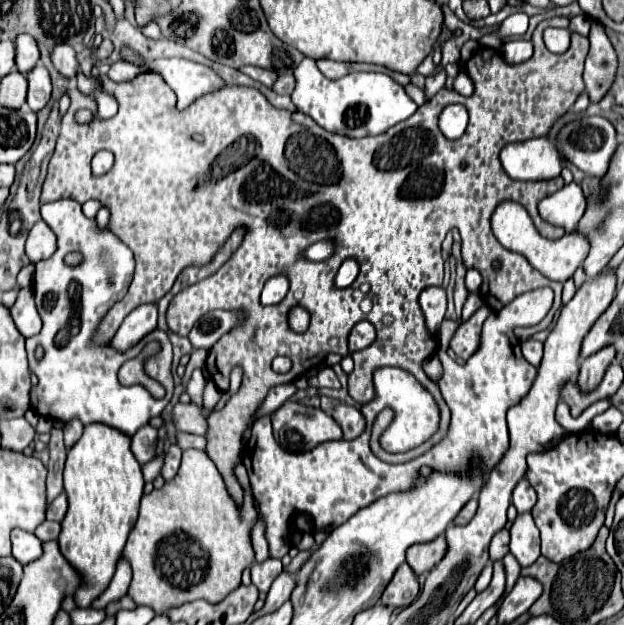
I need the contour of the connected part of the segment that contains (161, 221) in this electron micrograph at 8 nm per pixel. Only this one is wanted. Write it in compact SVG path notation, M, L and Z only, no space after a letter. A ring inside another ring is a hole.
M555 17L541 21L532 35L534 45L533 57L519 65L507 65L499 51L493 49L477 49L473 57L465 63L467 73L475 81L475 93L471 97L459 95L455 89L441 89L433 99L429 99L425 105L421 105L407 121L397 123L389 131L375 135L375 137L363 137L363 139L351 139L345 135L337 135L331 131L325 131L319 127L309 115L301 111L285 111L273 107L267 97L253 89L253 87L225 87L219 93L209 93L191 107L179 111L175 107L175 93L171 87L161 79L157 73L141 73L131 81L125 83L113 83L107 75L103 75L103 85L109 93L113 93L119 101L119 113L111 119L99 119L93 117L91 123L77 123L75 113L81 109L89 109L91 113L97 111L97 103L91 97L85 97L77 89L69 91L71 95L71 107L63 115L61 121L61 133L57 139L55 153L49 161L49 173L43 185L40 201L45 204L61 197L71 197L79 203L85 203L87 199L99 199L105 207L111 209L111 221L109 229L119 235L119 239L129 245L129 249L135 253L135 277L131 281L129 293L125 299L115 303L111 311L105 315L105 319L99 325L97 339L101 343L109 341L117 327L123 323L123 319L143 303L157 303L175 283L177 275L185 267L203 267L213 261L213 255L225 245L225 239L237 229L247 227L247 235L241 243L241 247L235 251L229 263L225 263L215 275L209 279L195 283L187 289L183 289L177 297L173 297L169 309L167 309L167 325L177 335L187 335L193 327L193 323L213 311L213 309L245 309L247 321L223 335L213 349L209 351L207 371L211 379L215 381L217 389L227 393L229 391L229 375L233 367L243 369L243 381L235 395L231 395L221 411L215 411L209 415L209 433L207 433L207 455L215 461L217 469L227 481L227 489L231 497L241 505L243 491L237 479L233 477L233 465L239 461L241 455L241 437L245 433L245 427L253 425L257 407L265 401L265 395L269 389L277 385L285 385L305 371L319 367L323 359L329 353L339 353L341 357L349 355L349 333L355 323L369 321L377 337L375 341L361 349L351 353L355 361L355 369L349 375L349 395L357 403L369 403L375 395L373 391L373 371L377 367L401 367L417 377L433 395L439 407L443 407L443 417L439 423L439 431L431 439L431 447L439 443L439 439L445 439L449 433L449 417L451 411L439 391L439 385L433 383L423 373L423 359L435 353L438 349L437 336L427 331L425 319L419 307L419 293L430 286L441 286L444 278L444 261L442 258L443 237L453 227L459 227L463 247L463 263L467 269L477 269L483 277L483 285L479 293L483 295L483 301L493 311L503 309L507 303L511 303L517 295L525 291L533 291L537 287L551 287L555 291L555 303L551 307L551 317L545 317L535 327L517 327L515 335L525 341L533 333L543 331L553 321L555 311L561 307L561 289L563 285L557 281L545 279L537 269L531 267L531 263L513 251L507 251L501 247L501 243L491 233L489 217L497 203L503 199L517 201L525 205L529 215L533 217L533 223L537 231L547 239L559 239L565 235L561 227L549 225L541 219L537 205L541 199L545 199L549 193L555 193L563 187L563 179L545 179L545 181L513 181L507 177L499 163L499 151L511 141L523 141L533 137L543 137L551 131L555 121L563 117L569 107L577 101L577 97L585 91L583 89L583 63L589 51L589 39L571 33L571 47L555 55L551 53L543 43L543 31L547 27L569 27L567 17ZM449 103L463 103L469 111L469 125L463 137L459 139L445 139L439 131L439 115L445 105ZM107 149L115 155L115 165L111 171L107 171L101 177L91 175L91 157L99 151ZM333 237L337 239L337 251L327 261L309 261L303 257L303 251L307 245ZM355 257L359 261L359 275L353 285L345 289L335 287L335 275L339 265L347 259ZM493 263L499 263L499 267L493 267ZM273 275L287 275L289 279L289 293L287 297L277 305L261 305L261 289L267 279ZM361 283L369 283L369 291L361 293ZM361 299L371 299L373 307L369 313L361 311ZM301 303L311 313L311 325L303 335L291 333L287 327L287 317L293 305ZM277 355L285 355L293 361L293 367L289 373L273 373L271 361Z

